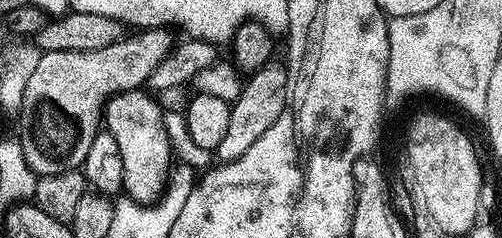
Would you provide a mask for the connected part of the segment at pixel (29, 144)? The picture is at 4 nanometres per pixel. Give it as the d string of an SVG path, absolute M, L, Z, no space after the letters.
M167 26L163 27L150 27L147 29L137 30L134 34L127 39L121 37L116 43L110 44L105 48L94 49L93 51L45 51L38 63L38 69L31 74L30 81L26 81L25 93L22 95L21 107L18 110L18 118L20 117L20 134L18 140L21 145L22 153L25 155L25 165L35 172L37 176L42 175L57 175L58 173L66 173L67 171L75 171L83 168L86 161L86 153L90 153L90 145L94 141L96 132L101 130L102 116L105 114L108 106L108 100L114 95L121 95L123 91L134 91L143 88L148 82L148 78L154 69L157 69L158 63L163 58L167 57L168 51L174 46L174 38L172 39L172 31Z

